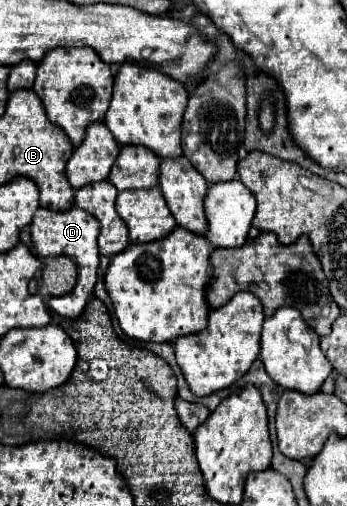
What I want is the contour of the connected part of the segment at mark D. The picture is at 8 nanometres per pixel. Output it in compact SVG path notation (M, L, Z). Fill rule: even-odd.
M72 206L66 212L38 208L36 214L34 214L34 220L30 224L30 232L32 232L34 248L36 248L40 258L68 256L76 262L78 282L76 282L74 290L60 296L60 298L50 296L48 306L64 318L78 318L84 312L84 306L90 300L94 284L96 284L96 272L98 272L98 264L100 264L100 254L98 254L96 240L98 240L98 234L100 234L100 222L96 222L96 218L92 214L88 214L86 210L80 210L78 206Z

